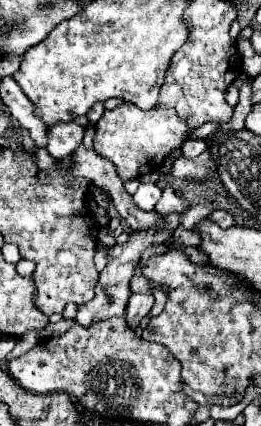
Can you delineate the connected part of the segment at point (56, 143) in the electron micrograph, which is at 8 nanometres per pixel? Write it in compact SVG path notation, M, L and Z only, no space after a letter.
M76 122L72 124L56 124L56 128L48 128L48 146L46 150L54 158L66 158L70 156L78 144L82 142L84 128Z

